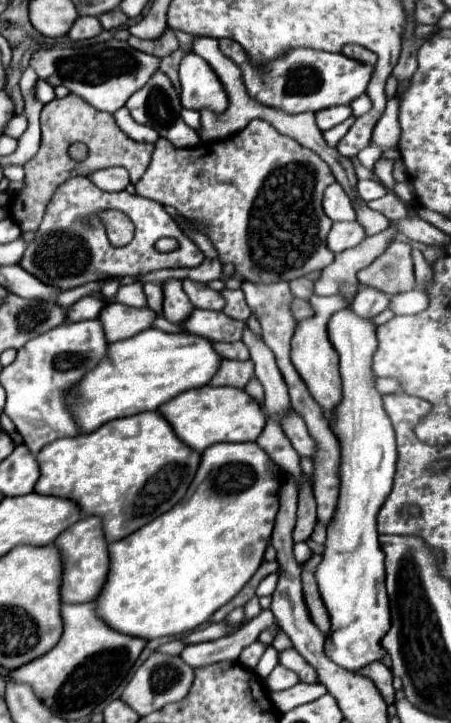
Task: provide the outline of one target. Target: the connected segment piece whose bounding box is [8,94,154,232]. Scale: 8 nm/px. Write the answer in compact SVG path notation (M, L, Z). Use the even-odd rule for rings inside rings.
M68 94L66 98L56 98L56 100L48 102L40 114L40 126L42 126L40 150L36 152L36 156L32 160L28 160L24 164L26 186L24 186L24 190L20 190L14 196L14 202L10 202L10 206L8 206L10 218L24 232L36 230L40 226L52 196L56 194L58 186L64 184L66 180L70 180L74 176L90 176L92 172L102 170L102 168L110 168L110 166L122 166L130 172L130 182L136 184L142 178L142 174L146 172L152 152L154 152L154 144L136 142L136 140L128 138L118 128L112 114L92 108L84 98L80 98L76 94ZM74 142L82 142L88 146L88 156L80 162L76 162L68 154L68 148Z

